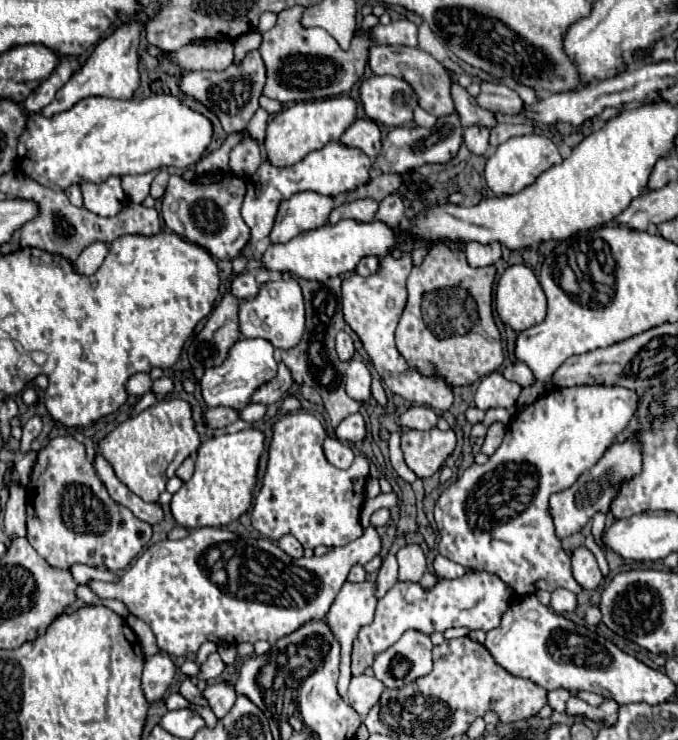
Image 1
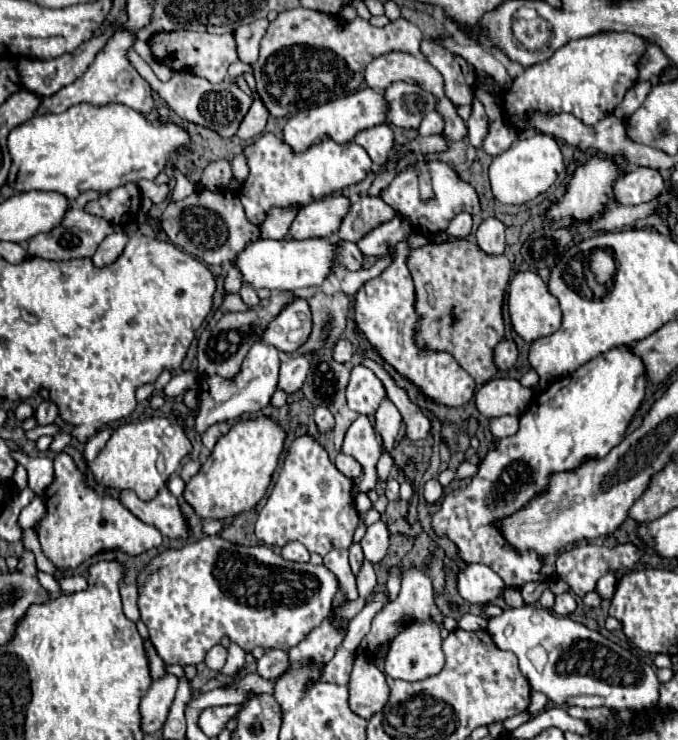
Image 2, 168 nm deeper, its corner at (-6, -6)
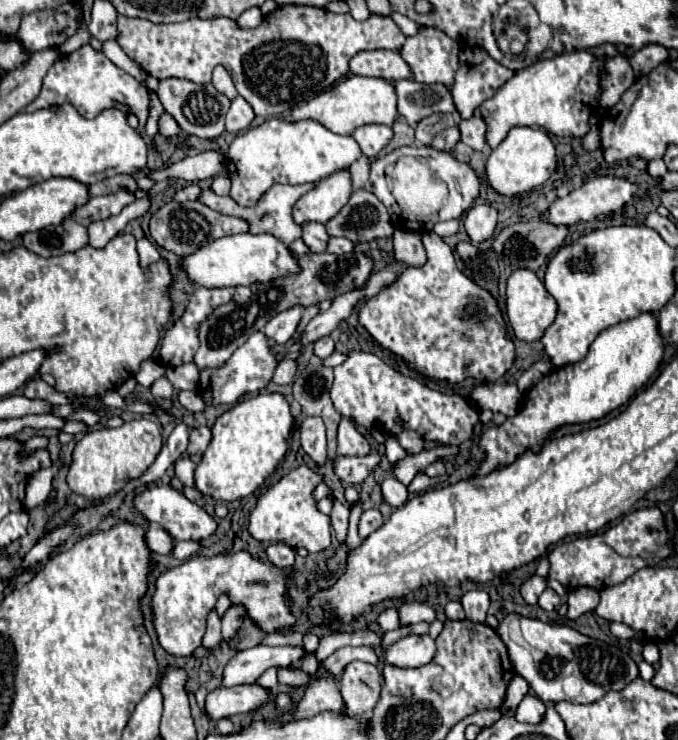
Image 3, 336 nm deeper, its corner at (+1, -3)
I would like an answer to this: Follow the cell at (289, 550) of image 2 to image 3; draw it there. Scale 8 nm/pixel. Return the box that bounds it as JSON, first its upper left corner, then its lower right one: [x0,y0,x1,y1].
[266,544,294,568]

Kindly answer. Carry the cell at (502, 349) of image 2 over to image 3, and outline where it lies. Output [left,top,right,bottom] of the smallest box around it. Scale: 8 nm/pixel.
[358,231,514,384]

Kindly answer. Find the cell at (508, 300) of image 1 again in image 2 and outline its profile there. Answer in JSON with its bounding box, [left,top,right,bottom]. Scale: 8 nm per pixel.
[509,271,561,343]

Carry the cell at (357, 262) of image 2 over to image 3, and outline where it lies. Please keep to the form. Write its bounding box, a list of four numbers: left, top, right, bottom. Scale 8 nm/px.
[302,222,328,252]

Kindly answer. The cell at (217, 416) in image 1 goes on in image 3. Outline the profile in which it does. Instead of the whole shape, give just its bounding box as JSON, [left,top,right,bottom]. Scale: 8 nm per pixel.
[186,426,212,456]

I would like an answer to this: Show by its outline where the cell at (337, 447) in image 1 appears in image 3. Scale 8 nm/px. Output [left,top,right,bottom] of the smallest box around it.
[334,454,381,484]

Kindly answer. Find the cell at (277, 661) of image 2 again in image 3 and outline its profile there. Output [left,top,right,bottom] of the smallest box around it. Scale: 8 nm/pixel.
[278,668,310,688]

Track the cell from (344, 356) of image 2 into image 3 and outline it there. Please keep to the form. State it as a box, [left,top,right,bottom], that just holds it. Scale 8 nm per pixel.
[314,336,334,358]

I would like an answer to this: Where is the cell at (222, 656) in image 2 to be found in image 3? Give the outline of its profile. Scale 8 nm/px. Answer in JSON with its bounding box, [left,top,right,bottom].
[204,610,222,650]

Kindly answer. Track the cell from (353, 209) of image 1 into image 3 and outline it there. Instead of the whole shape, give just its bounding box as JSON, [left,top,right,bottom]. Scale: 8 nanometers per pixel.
[326,190,394,242]

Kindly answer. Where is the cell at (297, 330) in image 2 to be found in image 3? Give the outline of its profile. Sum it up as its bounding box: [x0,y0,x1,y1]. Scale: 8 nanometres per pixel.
[264,306,302,344]

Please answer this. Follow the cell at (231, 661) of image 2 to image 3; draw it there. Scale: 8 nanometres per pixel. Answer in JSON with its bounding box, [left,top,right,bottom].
[222,604,246,640]

